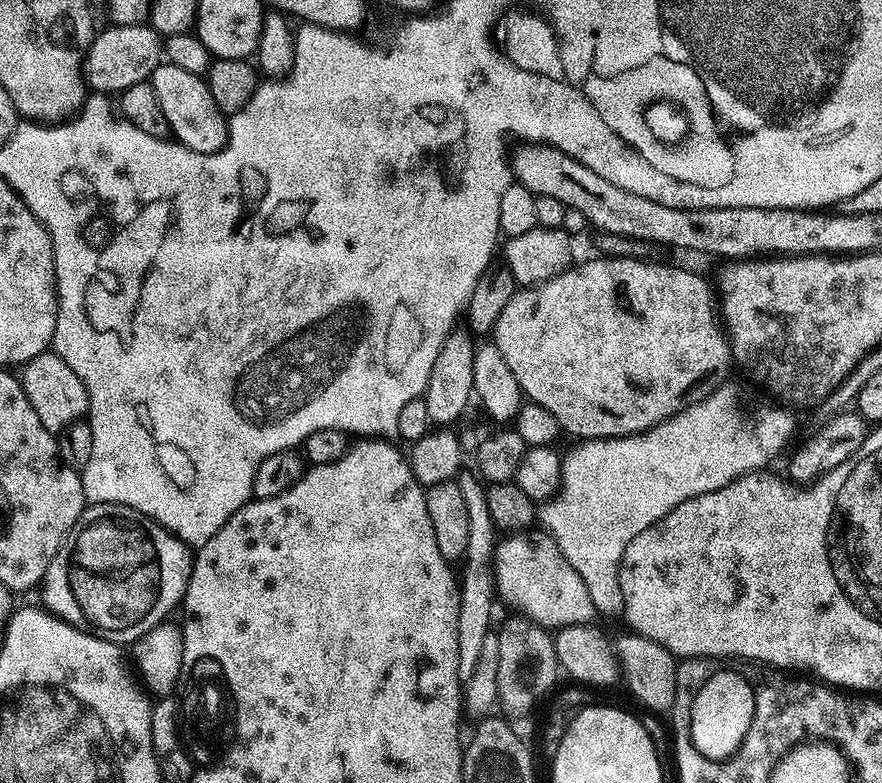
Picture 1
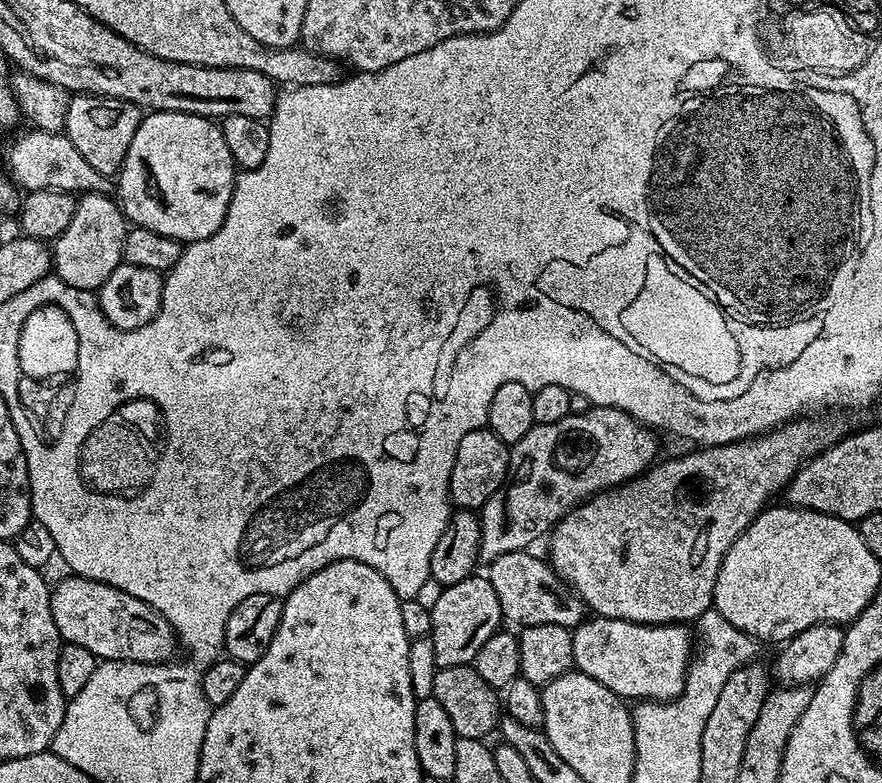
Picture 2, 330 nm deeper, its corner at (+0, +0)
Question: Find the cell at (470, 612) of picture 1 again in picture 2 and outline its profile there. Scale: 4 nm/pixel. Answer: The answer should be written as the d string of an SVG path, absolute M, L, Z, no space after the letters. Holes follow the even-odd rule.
M531 551L502 554L502 558L494 558L487 565L486 577L490 586L494 586L494 594L498 594L500 615L520 628L530 626L562 626L572 630L586 616L586 605L577 592L552 569L547 559L539 560L531 556Z

